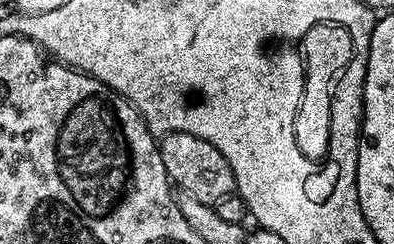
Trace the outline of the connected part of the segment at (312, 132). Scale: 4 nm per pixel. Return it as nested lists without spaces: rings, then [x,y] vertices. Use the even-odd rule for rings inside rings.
[[[335,25],[335,33],[327,33],[327,29],[319,29],[319,33],[311,33],[311,37],[307,37],[307,41],[311,41],[311,45],[307,45],[307,65],[311,65],[311,69],[307,69],[307,90],[305,90],[307,98],[303,100],[303,117],[299,117],[295,121],[293,139],[297,143],[297,151],[301,152],[305,159],[309,159],[310,162],[322,162],[328,153],[329,135],[333,124],[335,80],[346,74],[349,59],[355,54],[355,46],[352,34],[347,33],[345,27],[340,25]]]

